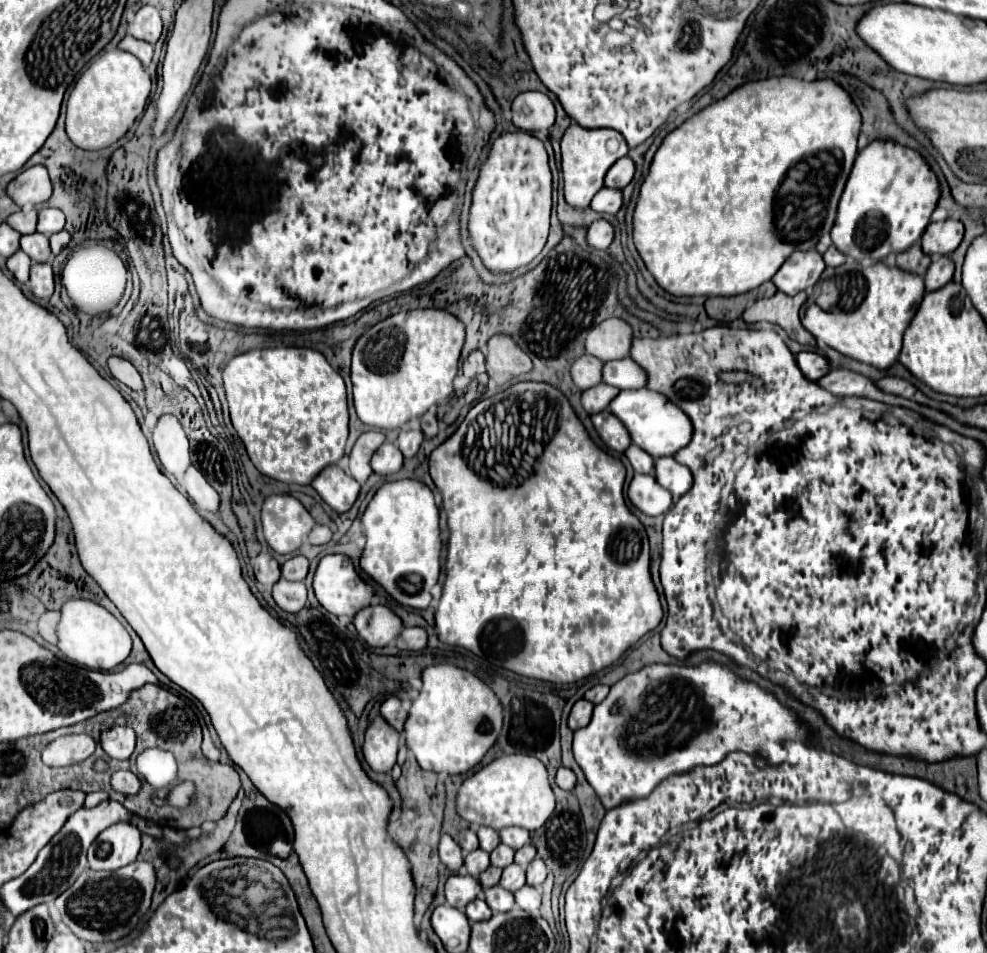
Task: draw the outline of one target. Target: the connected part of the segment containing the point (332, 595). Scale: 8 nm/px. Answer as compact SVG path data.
M324 555L318 563L316 575L314 575L314 593L320 601L320 605L334 613L334 615L350 615L354 617L358 611L368 607L372 603L374 585L366 583L354 569L352 561L346 555Z

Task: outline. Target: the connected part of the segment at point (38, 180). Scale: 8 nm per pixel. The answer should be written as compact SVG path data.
M42 165L28 167L8 183L6 193L18 207L40 205L48 201L52 195L52 185L46 167Z

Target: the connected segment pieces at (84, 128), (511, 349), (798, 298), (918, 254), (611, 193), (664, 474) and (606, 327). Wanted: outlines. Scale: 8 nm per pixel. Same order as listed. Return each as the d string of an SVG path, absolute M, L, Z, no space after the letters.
M112 49L100 55L78 77L70 91L66 111L66 133L70 141L80 149L98 151L122 139L134 121L142 115L150 95L150 85L150 75L134 55L128 55L120 49Z
M498 333L488 341L486 371L490 379L494 379L498 385L508 383L522 373L528 373L530 369L532 361L528 353L524 353L510 335Z
M778 291L774 297L758 299L756 303L752 303L742 317L746 323L756 323L756 321L778 323L782 329L788 331L792 339L796 339L802 345L814 347L816 345L814 337L800 323L800 307L806 301L806 297L808 297L806 291L800 291L794 297Z
M914 243L910 249L902 251L896 255L896 265L904 271L910 271L910 273L916 273L916 275L924 275L924 271L928 269L930 265L930 257L922 251L922 247L918 243Z
M602 187L596 193L596 199L592 199L590 207L598 213L608 213L616 215L622 207L622 189L612 189L612 187Z
M660 457L656 459L656 481L672 493L674 501L678 501L692 487L692 473L674 457Z
M610 317L596 325L586 339L586 353L602 361L624 359L632 347L632 327L624 319Z

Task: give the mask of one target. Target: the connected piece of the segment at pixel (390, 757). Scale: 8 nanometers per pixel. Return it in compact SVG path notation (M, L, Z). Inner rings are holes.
M378 715L376 719L370 721L366 729L362 753L374 771L380 771L380 773L390 771L392 765L396 763L398 731L388 727L388 723L384 723L384 719Z

